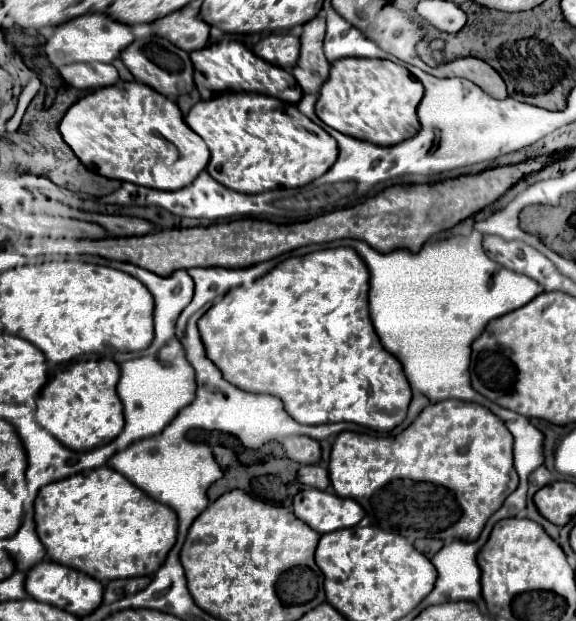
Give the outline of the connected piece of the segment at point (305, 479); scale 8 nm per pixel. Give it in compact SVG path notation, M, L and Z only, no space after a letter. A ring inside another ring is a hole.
M301 465L297 479L307 487L317 487L317 489L327 489L331 485L329 473L321 465Z

